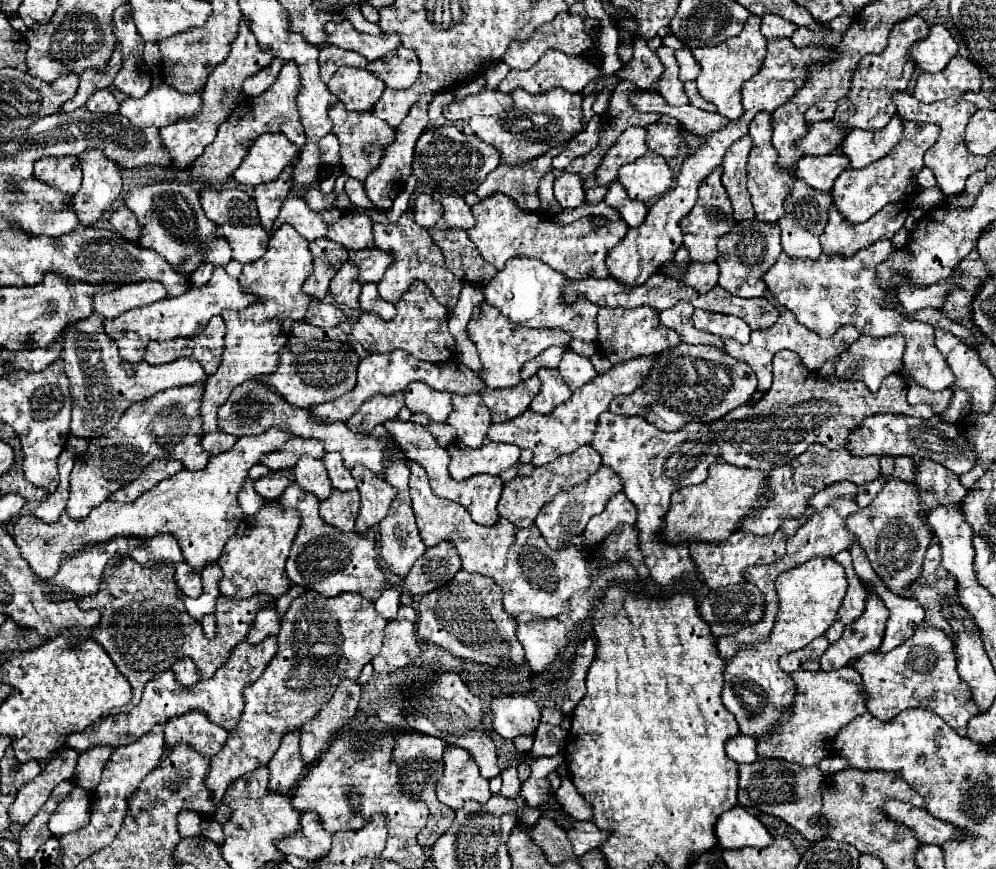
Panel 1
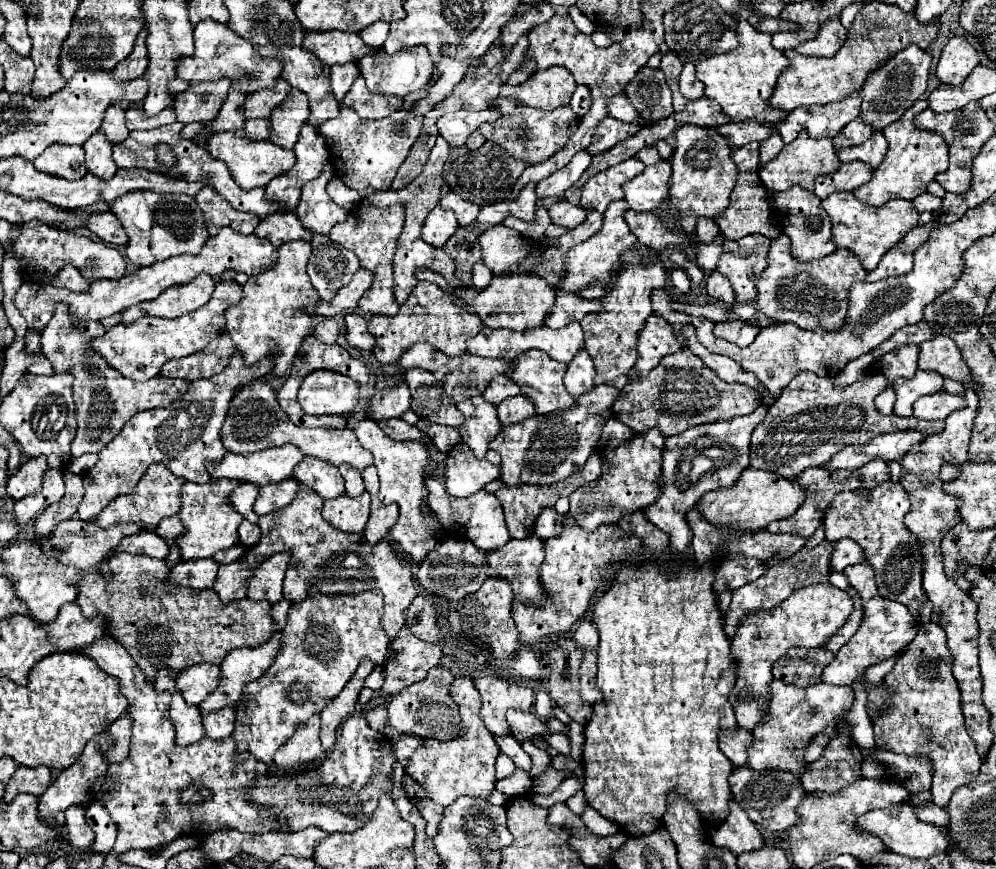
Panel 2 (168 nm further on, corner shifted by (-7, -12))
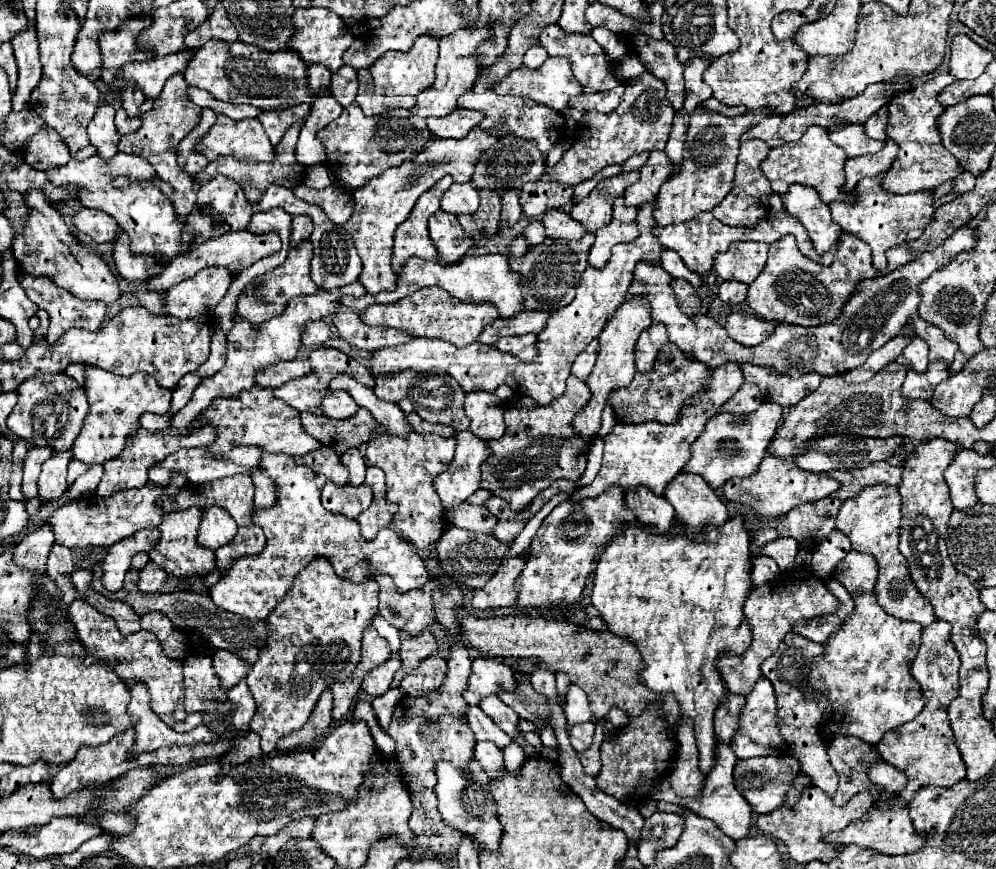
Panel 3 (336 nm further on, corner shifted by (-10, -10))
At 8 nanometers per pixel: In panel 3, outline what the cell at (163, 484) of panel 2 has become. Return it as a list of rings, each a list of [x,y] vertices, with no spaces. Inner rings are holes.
[[[176,474],[174,484],[164,490],[154,486],[144,486],[138,490],[120,490],[110,498],[82,498],[74,504],[70,502],[60,506],[44,522],[54,530],[56,544],[62,544],[70,550],[78,550],[86,546],[112,546],[114,542],[120,542],[122,538],[128,538],[142,528],[158,526],[162,522],[164,512],[162,508],[156,506],[156,500],[164,494],[176,494],[184,486],[186,480],[180,474]]]

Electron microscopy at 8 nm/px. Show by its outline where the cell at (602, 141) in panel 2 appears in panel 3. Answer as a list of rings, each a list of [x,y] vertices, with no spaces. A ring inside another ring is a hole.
[[[644,72],[624,82],[624,88],[626,90],[620,98],[620,106],[614,112],[582,114],[582,118],[576,124],[572,146],[564,152],[562,160],[552,170],[548,170],[550,180],[576,186],[584,180],[590,180],[604,166],[624,164],[630,156],[640,152],[664,150],[672,128],[672,118],[676,114],[666,98],[666,86],[650,72]]]

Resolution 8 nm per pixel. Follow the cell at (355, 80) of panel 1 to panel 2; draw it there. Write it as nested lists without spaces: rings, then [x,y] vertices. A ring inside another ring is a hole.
[[[359,76],[353,82],[347,96],[341,100],[341,104],[353,108],[357,116],[363,120],[377,120],[377,118],[387,118],[393,112],[397,112],[403,106],[403,98],[369,92],[363,76]]]

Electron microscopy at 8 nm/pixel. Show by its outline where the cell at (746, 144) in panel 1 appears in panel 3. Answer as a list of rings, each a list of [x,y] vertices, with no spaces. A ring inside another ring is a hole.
[[[746,140],[740,146],[740,156],[736,164],[736,176],[734,176],[734,188],[730,194],[712,210],[714,218],[718,218],[722,224],[730,226],[756,226],[768,212],[768,198],[772,194],[768,178],[760,170],[760,162],[768,156],[770,148],[762,140]]]

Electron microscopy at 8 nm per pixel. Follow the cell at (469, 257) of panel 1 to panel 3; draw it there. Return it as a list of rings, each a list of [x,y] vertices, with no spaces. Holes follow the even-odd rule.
[[[480,188],[480,208],[474,214],[458,216],[460,226],[474,238],[476,250],[484,248],[498,230],[500,222],[500,196],[490,188]]]

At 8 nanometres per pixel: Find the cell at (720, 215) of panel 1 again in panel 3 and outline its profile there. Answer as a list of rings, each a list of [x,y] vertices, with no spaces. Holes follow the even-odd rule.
[[[696,106],[690,112],[690,128],[684,146],[682,170],[674,174],[668,182],[664,182],[656,196],[658,206],[654,218],[658,226],[688,222],[700,212],[710,212],[714,206],[718,206],[718,202],[722,202],[722,198],[726,198],[726,194],[732,190],[740,136],[746,130],[750,130],[750,126],[756,126],[762,114],[780,114],[780,112],[772,108],[758,108],[746,112],[744,116],[734,116],[734,118],[722,116],[718,112],[710,112],[702,106]]]

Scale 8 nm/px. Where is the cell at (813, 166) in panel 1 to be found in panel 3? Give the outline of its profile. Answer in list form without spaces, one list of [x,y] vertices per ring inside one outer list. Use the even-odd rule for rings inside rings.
[[[886,140],[886,146],[882,150],[878,150],[878,154],[850,158],[844,168],[844,174],[846,174],[844,190],[854,190],[856,184],[866,176],[884,174],[886,170],[890,170],[896,154],[898,154],[898,146],[894,146],[894,142]]]

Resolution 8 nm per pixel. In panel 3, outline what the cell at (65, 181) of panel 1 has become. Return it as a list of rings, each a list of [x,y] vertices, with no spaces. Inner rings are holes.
[[[52,128],[40,130],[40,134],[34,134],[30,142],[26,144],[26,164],[34,166],[36,170],[48,170],[52,166],[64,166],[72,154],[66,150],[68,146],[60,140],[58,132]]]

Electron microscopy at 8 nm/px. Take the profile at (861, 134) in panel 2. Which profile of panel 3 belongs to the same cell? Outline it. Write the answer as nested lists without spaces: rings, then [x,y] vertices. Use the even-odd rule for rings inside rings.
[[[880,108],[876,114],[872,114],[864,128],[866,128],[866,134],[874,140],[886,140],[886,126],[888,126],[888,108]]]

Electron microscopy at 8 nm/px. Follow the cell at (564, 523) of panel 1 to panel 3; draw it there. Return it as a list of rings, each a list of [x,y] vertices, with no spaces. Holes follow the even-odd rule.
[[[726,362],[718,368],[712,368],[712,378],[692,398],[688,398],[682,406],[682,416],[674,424],[660,424],[660,422],[642,422],[642,424],[616,424],[610,434],[602,436],[604,440],[604,460],[596,480],[590,486],[584,486],[572,494],[572,500],[582,498],[596,498],[610,486],[620,484],[622,490],[648,486],[654,494],[662,494],[666,484],[682,470],[682,466],[690,460],[690,444],[702,434],[708,418],[722,412],[722,406],[740,390],[744,384],[742,368],[738,362]]]

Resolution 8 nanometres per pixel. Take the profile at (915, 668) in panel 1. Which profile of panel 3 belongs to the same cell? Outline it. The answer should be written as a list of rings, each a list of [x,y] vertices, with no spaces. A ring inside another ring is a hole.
[[[936,620],[922,628],[922,642],[912,664],[912,676],[922,686],[926,708],[912,722],[886,732],[884,738],[876,744],[880,756],[890,766],[902,770],[908,776],[908,784],[900,792],[906,802],[910,802],[924,786],[950,788],[966,778],[966,768],[948,722],[948,706],[958,696],[958,668],[960,658],[950,640],[950,624],[946,620]]]

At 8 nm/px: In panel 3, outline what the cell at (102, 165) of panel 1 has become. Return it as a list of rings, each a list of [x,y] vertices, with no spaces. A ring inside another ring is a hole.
[[[100,104],[96,110],[94,120],[88,124],[88,138],[98,148],[98,156],[104,160],[110,160],[114,154],[118,154],[118,140],[120,134],[114,126],[114,106]]]

